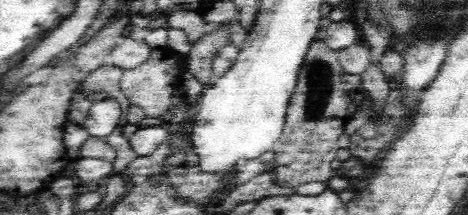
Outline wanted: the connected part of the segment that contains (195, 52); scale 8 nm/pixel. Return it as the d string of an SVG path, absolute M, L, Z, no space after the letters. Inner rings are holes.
M224 26L218 28L220 30L212 36L204 34L204 38L200 38L200 42L196 42L192 50L186 54L186 70L194 74L194 78L200 80L204 86L212 84L212 58L216 56L216 50L230 42L228 30Z

